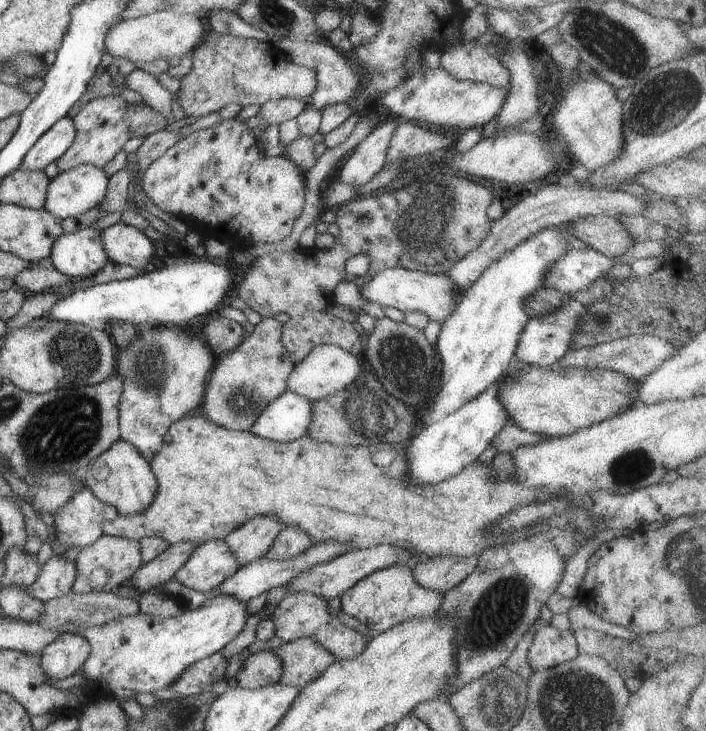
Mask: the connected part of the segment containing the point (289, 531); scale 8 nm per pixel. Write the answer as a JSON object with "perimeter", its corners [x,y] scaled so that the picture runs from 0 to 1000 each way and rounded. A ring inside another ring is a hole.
{"perimeter":[[[404,720],[375,763],[391,769],[411,766],[425,758],[433,758],[442,744],[431,725],[425,725],[422,720]]]}

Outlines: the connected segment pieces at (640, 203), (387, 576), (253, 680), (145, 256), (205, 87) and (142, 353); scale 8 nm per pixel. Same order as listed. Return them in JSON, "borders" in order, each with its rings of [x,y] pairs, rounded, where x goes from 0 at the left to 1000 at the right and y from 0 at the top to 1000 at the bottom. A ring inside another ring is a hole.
{"borders":[[[[773,252],[765,263],[745,268],[739,276],[734,276],[728,285],[722,285],[717,293],[697,304],[695,315],[690,326],[671,342],[660,347],[652,358],[646,358],[635,372],[635,382],[642,384],[649,402],[653,405],[657,397],[673,389],[683,379],[684,371],[691,368],[707,353],[727,341],[737,331],[758,321],[762,315],[788,308],[805,306],[813,298],[830,294],[907,294],[916,280],[918,269],[898,269],[881,260],[864,260],[843,257],[833,260],[830,256],[805,257],[788,252]]],[[[555,772],[527,782],[490,807],[482,817],[483,836],[540,866],[584,845],[601,848],[601,845],[619,843],[627,815],[618,807],[593,802],[585,791],[584,777],[572,772]]],[[[370,891],[351,897],[333,927],[337,940],[363,943],[395,934],[399,919],[399,906],[390,892]]],[[[171,304],[143,317],[143,331],[156,358],[203,368],[220,345],[220,331],[197,313]]],[[[303,41],[292,45],[283,60],[268,73],[272,93],[258,107],[251,126],[254,144],[263,159],[292,159],[327,140],[344,146],[351,142],[371,145],[380,138],[405,133],[438,138],[449,115],[446,98],[432,86],[421,89],[397,79],[397,74],[391,77],[391,64],[385,57],[312,48]]],[[[200,442],[191,449],[198,462],[187,465],[181,473],[164,482],[167,499],[163,510],[174,517],[174,536],[169,551],[169,583],[171,601],[187,607],[198,622],[212,632],[231,610],[232,596],[241,583],[288,550],[293,520],[307,488],[273,446],[269,447],[268,454],[261,454],[259,450],[242,443],[218,446],[218,442]]]]}

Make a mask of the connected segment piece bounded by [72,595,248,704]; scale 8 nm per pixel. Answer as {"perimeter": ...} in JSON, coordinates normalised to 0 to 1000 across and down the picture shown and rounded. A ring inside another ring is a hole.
{"perimeter":[[[295,814],[292,824],[280,834],[262,836],[252,844],[227,845],[210,843],[198,836],[198,840],[167,845],[153,854],[113,858],[113,867],[125,876],[129,892],[112,921],[118,922],[126,933],[122,938],[105,940],[102,944],[116,944],[119,952],[129,956],[154,953],[167,963],[173,958],[190,955],[194,949],[218,951],[225,944],[241,941],[266,911],[314,891],[323,878],[329,878],[343,865],[350,845],[347,824],[323,815]]]}

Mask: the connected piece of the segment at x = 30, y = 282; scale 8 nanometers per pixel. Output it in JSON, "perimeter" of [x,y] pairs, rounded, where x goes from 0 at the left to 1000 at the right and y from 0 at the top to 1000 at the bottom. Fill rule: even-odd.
{"perimeter":[[[65,353],[31,369],[21,380],[21,393],[41,402],[58,401],[65,394],[86,393],[101,382],[76,367],[74,356]]]}

